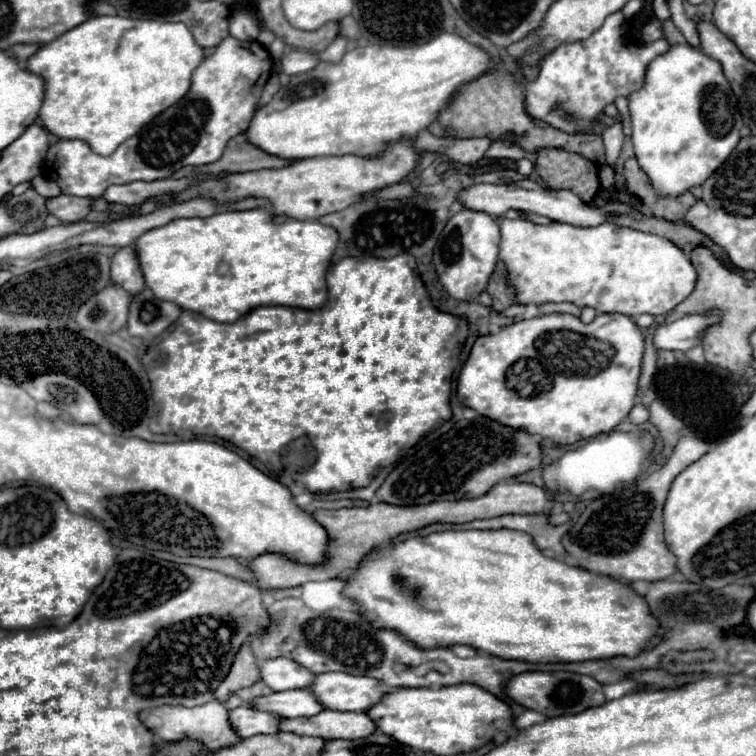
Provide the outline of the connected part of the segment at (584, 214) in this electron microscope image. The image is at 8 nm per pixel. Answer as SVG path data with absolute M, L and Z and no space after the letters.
M524 178L520 182L512 182L512 184L474 184L474 186L462 188L456 198L464 208L476 210L476 212L486 212L490 216L502 216L502 214L506 214L506 210L514 208L514 210L530 210L530 212L548 216L550 220L566 222L572 226L598 226L608 220L608 212L624 214L630 210L626 204L610 206L604 210L592 208L586 202L582 202L580 198L576 198L576 194L572 194L570 190L550 190L550 188L544 188L528 178Z

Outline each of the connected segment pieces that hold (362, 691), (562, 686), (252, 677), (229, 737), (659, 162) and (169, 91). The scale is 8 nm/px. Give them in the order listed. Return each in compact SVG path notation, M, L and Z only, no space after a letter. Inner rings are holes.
M344 672L316 674L312 686L306 690L312 690L312 694L324 702L324 708L350 712L364 712L384 696L380 682L374 678L350 676Z
M524 672L516 674L516 678L510 678L504 686L504 694L512 698L516 704L530 708L534 712L540 712L548 718L564 716L564 714L576 714L582 712L586 706L600 706L606 702L602 694L602 684L598 684L590 676L572 674L572 672Z
M244 644L244 646L240 646L240 654L236 654L236 662L232 662L232 670L228 672L228 678L224 678L224 682L220 682L220 686L216 688L214 694L222 702L232 692L236 692L244 686L252 686L258 680L260 680L258 660L254 658L252 648L248 644Z
M218 700L206 702L202 706L194 706L194 708L158 706L158 708L150 708L150 710L142 710L138 716L140 716L142 724L154 736L158 736L162 742L176 742L176 740L192 738L192 740L198 740L198 742L206 744L210 750L218 750L218 748L224 748L224 746L234 746L236 742L240 742L240 736L232 730L232 726L228 722L228 710Z
M678 44L672 46L666 54L654 58L646 70L644 86L632 92L628 102L636 160L640 162L644 174L648 174L652 186L656 186L656 194L676 198L690 188L704 184L720 168L720 164L728 158L728 154L736 148L740 140L742 116L736 104L736 96L732 94L732 88L722 74L720 62L712 60L698 48Z
M90 16L86 22L82 22L80 26L68 30L66 34L58 36L56 40L52 40L50 44L42 46L34 56L30 56L28 60L28 70L42 76L46 82L46 96L44 96L44 104L40 108L40 120L44 122L44 126L58 138L78 138L88 142L88 146L92 146L92 150L100 156L108 156L112 154L124 140L132 138L132 134L136 134L142 126L146 126L148 122L152 122L152 118L156 118L158 114L162 114L168 106L174 106L180 98L184 98L184 94L190 90L190 78L192 72L200 66L200 62L204 60L204 48L196 44L196 40L192 38L192 32L182 24L182 22L164 22L164 20L132 20L132 18L122 18L122 16Z

